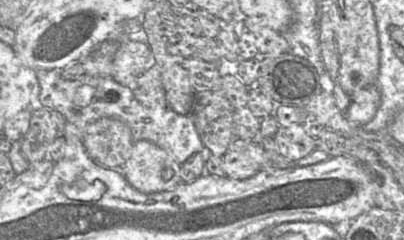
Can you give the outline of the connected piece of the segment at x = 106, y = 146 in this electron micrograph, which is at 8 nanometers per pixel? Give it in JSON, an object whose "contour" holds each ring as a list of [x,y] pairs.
{"contour":[[[100,118],[82,132],[89,157],[99,165],[120,170],[128,160],[133,140],[129,127],[116,118]]]}

